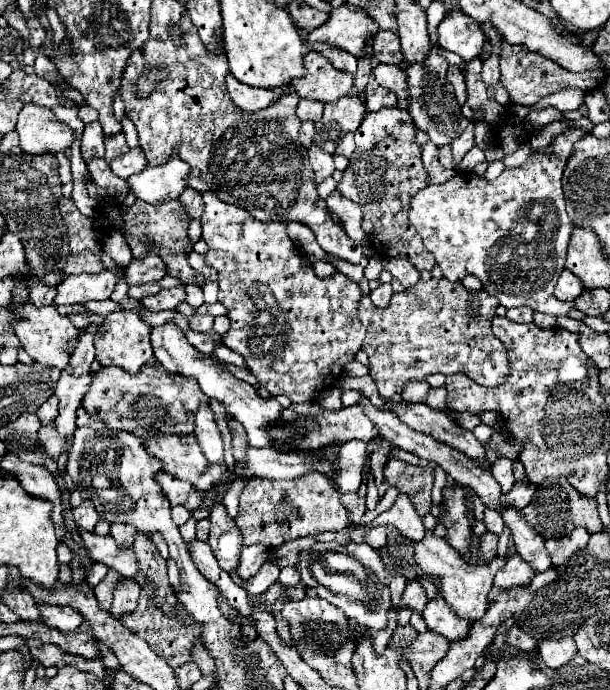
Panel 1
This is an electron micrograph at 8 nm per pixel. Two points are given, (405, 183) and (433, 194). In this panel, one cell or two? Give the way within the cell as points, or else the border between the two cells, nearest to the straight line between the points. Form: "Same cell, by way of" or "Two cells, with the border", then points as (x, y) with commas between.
Two cells, with the border (431, 184), (423, 191), (420, 191), (415, 197), (412, 197), (409, 220), (423, 239), (426, 249), (434, 256), (436, 264)

